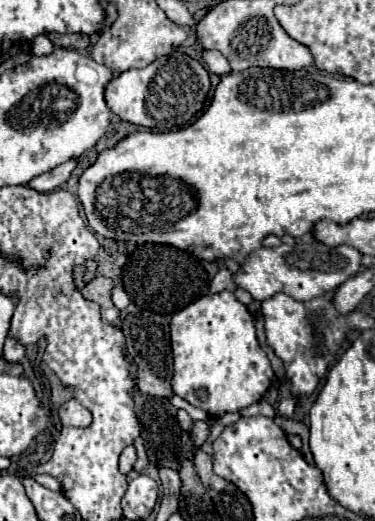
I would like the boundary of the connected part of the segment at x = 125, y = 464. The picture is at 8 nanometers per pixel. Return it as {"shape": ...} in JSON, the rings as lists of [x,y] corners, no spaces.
{"shape":[[[128,445],[128,447],[122,451],[122,455],[120,455],[120,471],[122,471],[124,475],[128,475],[128,473],[132,471],[134,463],[136,463],[136,447],[134,447],[134,445]]]}

